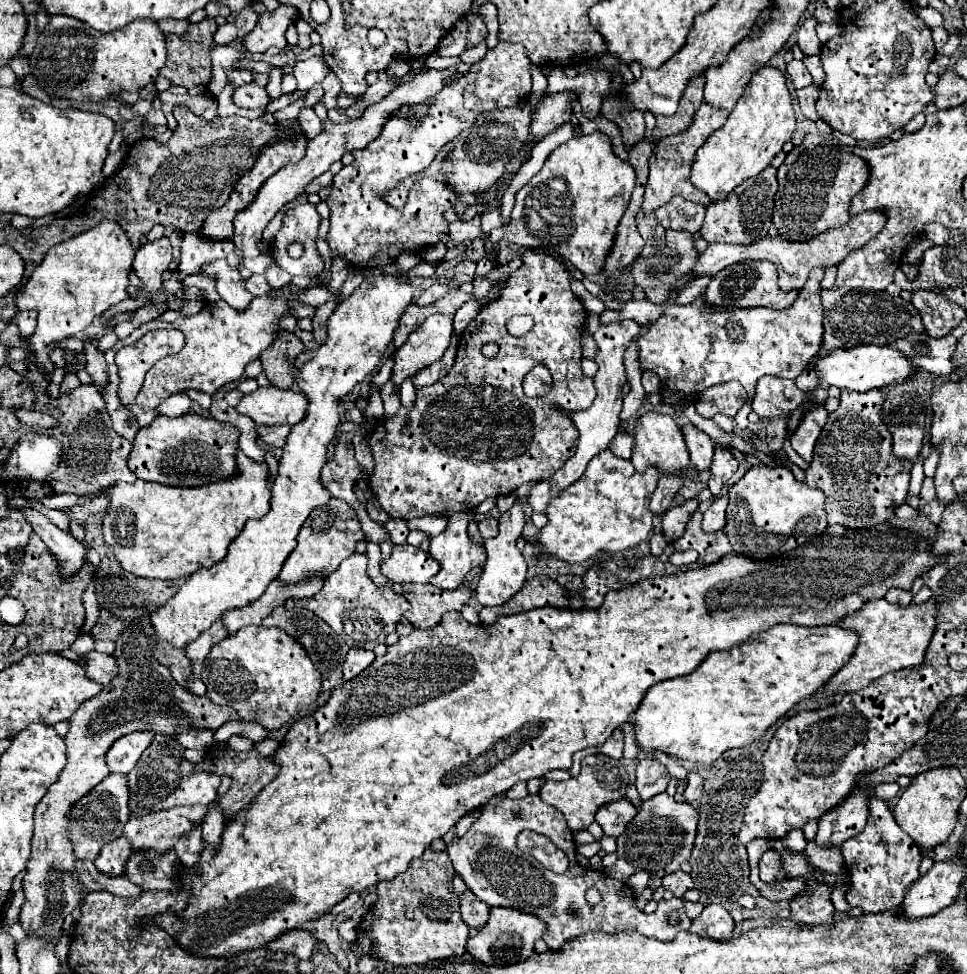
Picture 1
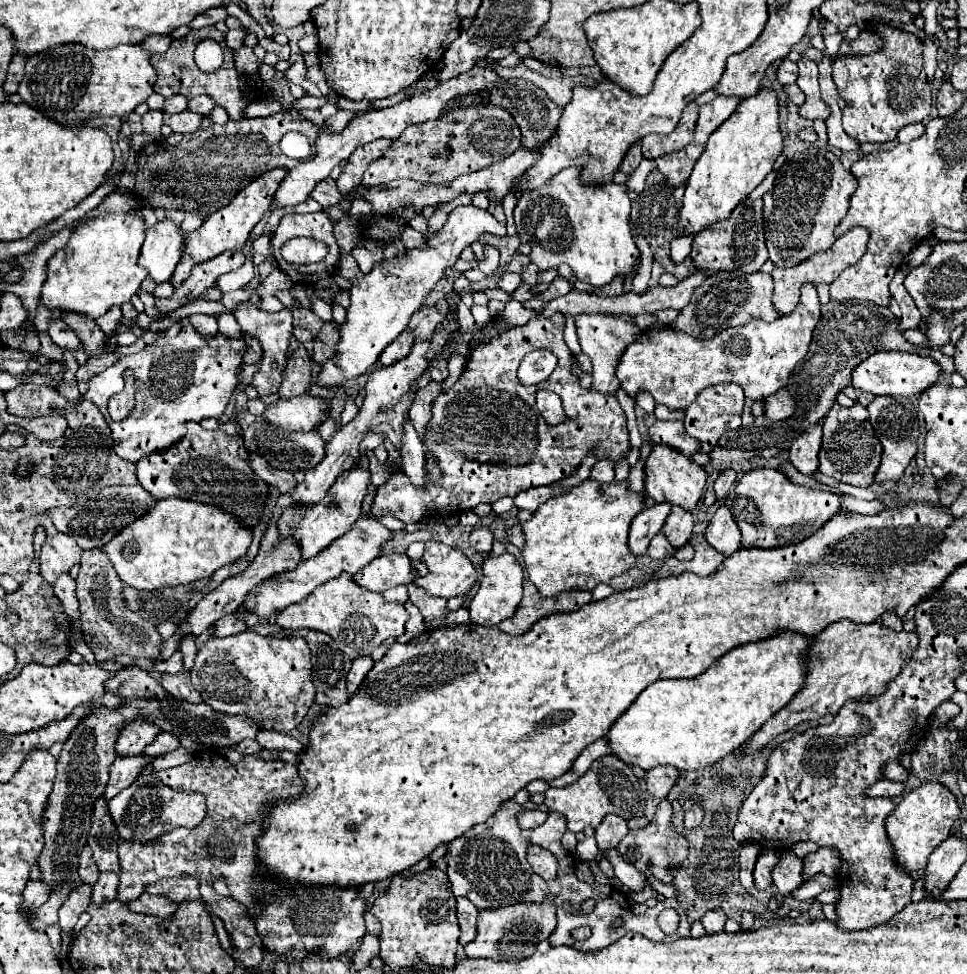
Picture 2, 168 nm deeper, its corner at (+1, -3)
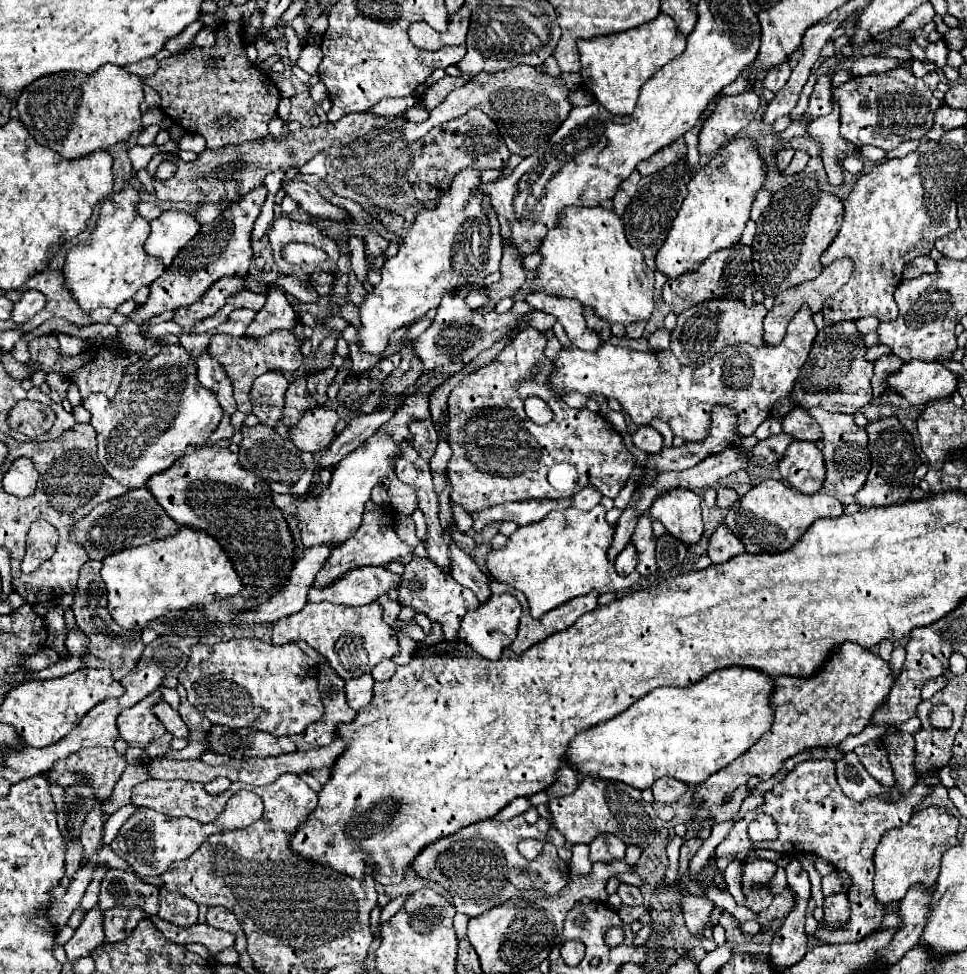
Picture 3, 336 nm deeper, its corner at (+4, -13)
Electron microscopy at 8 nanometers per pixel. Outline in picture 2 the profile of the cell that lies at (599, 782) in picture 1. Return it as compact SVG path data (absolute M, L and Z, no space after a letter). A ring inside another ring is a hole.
M605 755L597 759L589 771L585 771L575 783L563 787L563 789L547 789L545 793L545 805L563 813L567 819L567 829L573 833L583 831L587 825L597 827L601 819L609 813L615 813L623 819L631 817L643 817L645 815L645 801L647 801L647 789L641 779L637 779L621 759L615 755Z

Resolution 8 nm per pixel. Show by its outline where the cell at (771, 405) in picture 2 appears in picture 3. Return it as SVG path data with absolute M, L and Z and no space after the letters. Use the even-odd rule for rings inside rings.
M800 407L792 409L782 419L782 431L794 435L800 441L816 441L816 439L822 437L822 431L820 431L816 419L808 411L804 411Z

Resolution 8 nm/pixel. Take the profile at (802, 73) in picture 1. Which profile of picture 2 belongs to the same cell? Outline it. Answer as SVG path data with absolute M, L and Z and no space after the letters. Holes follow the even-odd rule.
M783 59L783 63L777 69L777 81L781 85L789 85L797 81L797 65L791 59Z

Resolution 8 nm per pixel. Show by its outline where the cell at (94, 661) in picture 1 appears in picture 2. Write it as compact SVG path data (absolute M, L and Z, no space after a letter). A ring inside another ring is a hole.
M129 667L129 669L121 669L113 675L113 679L107 681L105 689L109 693L115 693L119 697L131 699L157 699L163 701L163 697L167 697L169 693L161 687L161 683L157 679L153 679L147 671L137 669L137 667Z

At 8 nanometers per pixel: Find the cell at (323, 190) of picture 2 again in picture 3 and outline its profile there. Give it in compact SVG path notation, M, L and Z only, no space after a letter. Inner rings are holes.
M284 181L282 183L282 189L286 191L288 197L292 197L294 201L300 203L300 207L310 213L312 217L320 217L320 219L326 219L326 221L334 221L334 223L340 223L340 221L346 221L350 215L344 207L340 205L334 205L330 201L326 201L314 187L306 185L306 183L300 183L300 181Z

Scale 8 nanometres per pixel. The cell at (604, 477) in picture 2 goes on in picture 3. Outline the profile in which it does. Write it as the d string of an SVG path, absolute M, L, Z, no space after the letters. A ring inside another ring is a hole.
M588 485L588 487L584 487L582 491L578 491L578 493L574 495L572 507L582 509L582 511L590 511L594 505L600 503L600 499L602 499L602 493L600 493L598 489L594 489L594 487Z

